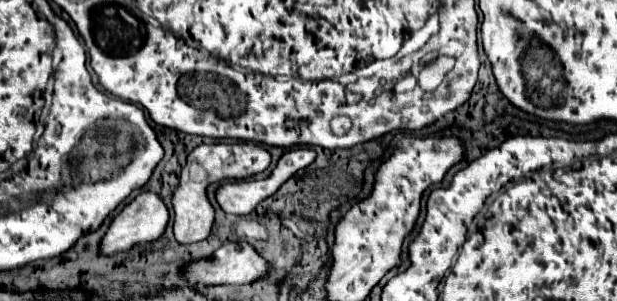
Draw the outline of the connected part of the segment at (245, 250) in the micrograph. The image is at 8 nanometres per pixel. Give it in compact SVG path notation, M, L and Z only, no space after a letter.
M246 241L224 243L212 257L186 267L186 277L200 285L244 285L266 279L272 265Z

